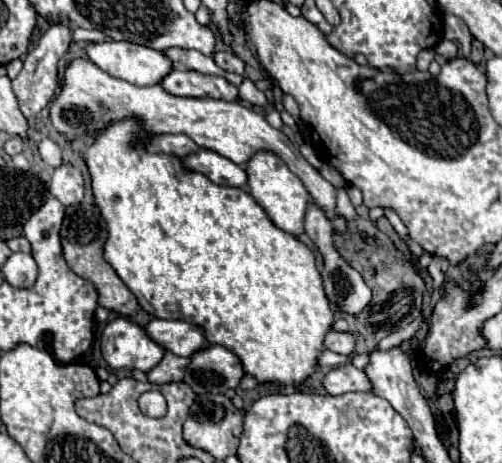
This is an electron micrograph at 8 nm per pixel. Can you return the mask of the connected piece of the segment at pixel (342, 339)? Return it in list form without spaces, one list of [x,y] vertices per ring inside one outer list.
[[[329,330],[329,334],[325,336],[325,348],[333,350],[337,354],[351,356],[355,352],[355,334],[353,332]]]

